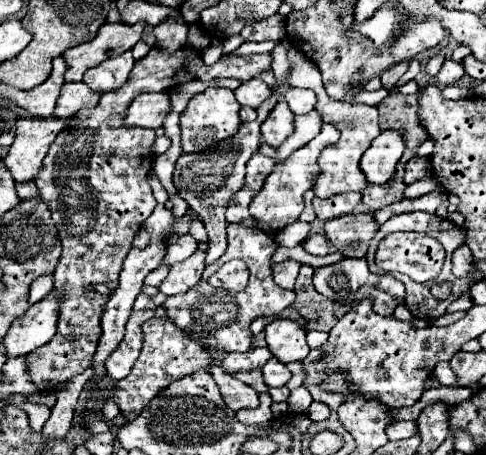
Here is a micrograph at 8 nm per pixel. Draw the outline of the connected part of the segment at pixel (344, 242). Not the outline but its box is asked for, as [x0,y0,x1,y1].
[323,213,379,257]

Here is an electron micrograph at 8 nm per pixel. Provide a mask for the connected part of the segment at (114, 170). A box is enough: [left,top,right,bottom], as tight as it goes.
[25,49,271,389]

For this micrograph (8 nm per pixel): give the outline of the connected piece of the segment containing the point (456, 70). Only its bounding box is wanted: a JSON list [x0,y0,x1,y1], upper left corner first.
[437,59,465,85]

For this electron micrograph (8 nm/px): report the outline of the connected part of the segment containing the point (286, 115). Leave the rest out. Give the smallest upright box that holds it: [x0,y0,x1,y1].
[261,101,295,147]

